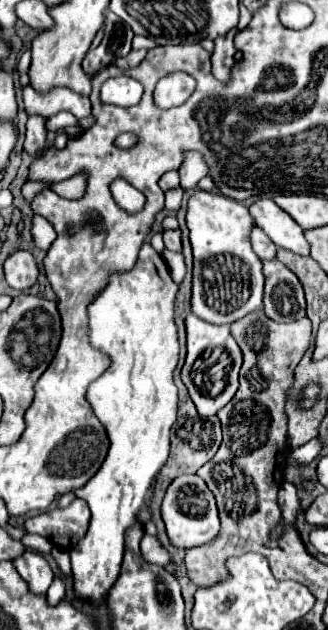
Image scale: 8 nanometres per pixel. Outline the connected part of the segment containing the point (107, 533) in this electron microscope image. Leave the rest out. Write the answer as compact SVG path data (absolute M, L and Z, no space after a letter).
M145 240L141 252L139 252L139 258L137 258L137 264L127 270L127 272L113 272L109 276L109 282L105 284L105 288L91 300L91 304L87 306L87 312L89 312L89 342L91 346L95 346L95 350L103 352L109 356L111 364L107 368L107 372L95 380L89 390L87 390L87 402L91 404L95 416L99 418L99 422L103 424L103 428L107 430L107 436L109 436L109 452L107 452L107 458L103 462L103 466L99 468L99 474L95 474L95 478L91 478L91 482L87 482L87 486L81 486L79 490L73 490L73 494L77 498L83 498L87 504L89 504L89 510L91 510L91 522L89 522L89 530L85 534L83 540L79 540L79 544L71 550L71 564L73 564L73 578L75 578L75 594L79 598L89 598L91 602L95 604L101 604L105 594L109 592L109 588L115 584L117 576L119 576L119 568L121 568L121 560L123 560L123 548L125 548L125 532L137 524L137 514L143 510L145 506L145 500L147 500L147 494L149 494L149 488L153 486L157 474L161 472L161 468L165 466L167 462L167 456L169 456L169 432L171 432L171 426L175 424L177 420L177 404L179 404L179 392L177 392L177 386L175 386L175 380L173 380L173 372L177 368L177 362L179 362L179 340L177 340L177 324L175 324L175 296L179 292L179 286L171 280L171 274L169 274L169 266L167 262L163 260L163 256L159 252L153 250L153 246L149 244L149 240Z

